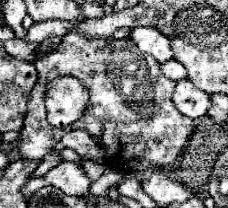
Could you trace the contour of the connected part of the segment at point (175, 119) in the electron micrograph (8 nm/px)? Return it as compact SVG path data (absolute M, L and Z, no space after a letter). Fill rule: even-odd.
M74 30L66 34L52 52L38 56L34 66L38 70L38 80L28 100L22 140L18 142L22 158L42 160L62 138L64 130L48 124L44 108L44 84L65 76L62 72L78 78L90 90L90 108L76 124L72 124L72 130L86 130L96 140L96 144L104 148L108 166L114 168L114 162L118 162L118 168L128 166L126 170L132 172L144 172L148 168L162 170L174 164L184 152L188 136L192 134L192 120L182 116L172 102L176 82L170 82L170 78L162 76L160 64L152 56L144 56L136 44L132 44L132 40L88 40Z

